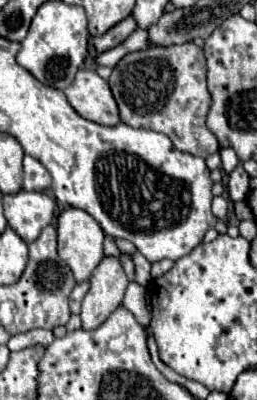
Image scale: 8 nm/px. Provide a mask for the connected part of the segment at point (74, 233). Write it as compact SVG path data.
M67 206L57 218L59 256L67 262L77 282L87 280L103 258L105 232L89 212Z

